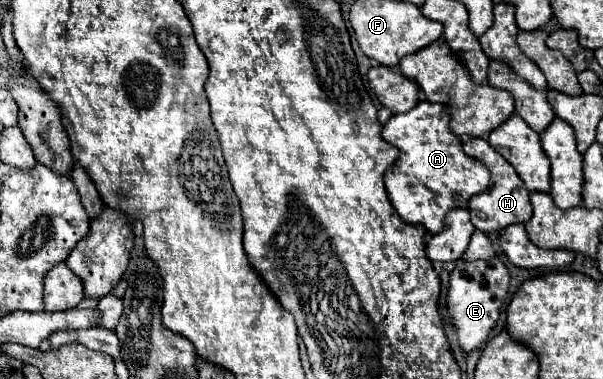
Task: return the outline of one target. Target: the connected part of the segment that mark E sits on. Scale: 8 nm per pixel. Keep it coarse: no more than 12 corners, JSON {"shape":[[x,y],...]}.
{"shape":[[497,256],[457,260],[447,314],[465,354],[485,344],[507,296]]}

